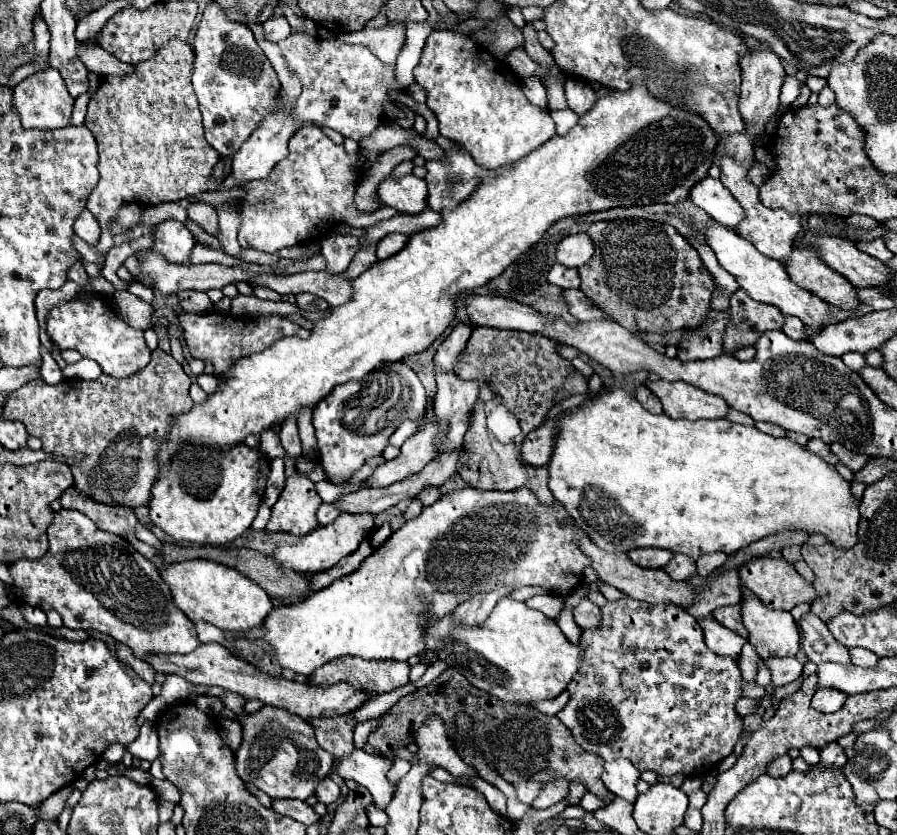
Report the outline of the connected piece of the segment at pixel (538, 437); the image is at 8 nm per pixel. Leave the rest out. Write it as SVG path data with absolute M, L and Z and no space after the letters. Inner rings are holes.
M555 418L547 420L541 428L527 434L521 448L523 462L531 466L547 466L551 458L553 440L555 440Z

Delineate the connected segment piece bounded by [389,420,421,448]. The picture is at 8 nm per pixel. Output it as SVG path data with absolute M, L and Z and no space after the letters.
M415 420L415 422L403 422L403 424L393 432L393 436L389 438L389 444L395 446L395 448L401 448L401 444L403 444L409 436L413 436L413 434L417 432L419 422L421 422L421 420Z

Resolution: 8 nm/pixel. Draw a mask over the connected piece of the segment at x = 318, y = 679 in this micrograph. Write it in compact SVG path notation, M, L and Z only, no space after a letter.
M341 656L339 660L327 662L323 668L315 670L309 676L309 686L321 686L327 688L337 682L347 682L355 684L355 688L363 688L365 692L371 692L371 696L391 692L395 688L401 688L403 684L409 682L409 664L407 662L395 662L395 660L363 660L359 656Z

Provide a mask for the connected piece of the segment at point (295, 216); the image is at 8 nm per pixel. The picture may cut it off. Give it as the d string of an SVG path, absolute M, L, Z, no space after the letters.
M303 124L295 136L289 140L289 156L281 160L267 180L255 180L249 184L243 184L241 188L247 190L243 198L239 198L239 212L241 212L241 226L239 226L239 244L241 248L255 248L261 252L277 252L285 246L305 244L305 242L319 242L319 228L331 228L335 224L347 222L355 228L365 228L375 225L381 220L389 219L398 214L397 210L383 205L376 212L365 214L359 212L359 208L353 202L357 184L363 180L363 172L359 174L357 168L359 156L349 156L343 148L343 144L335 144L325 132L313 124Z

